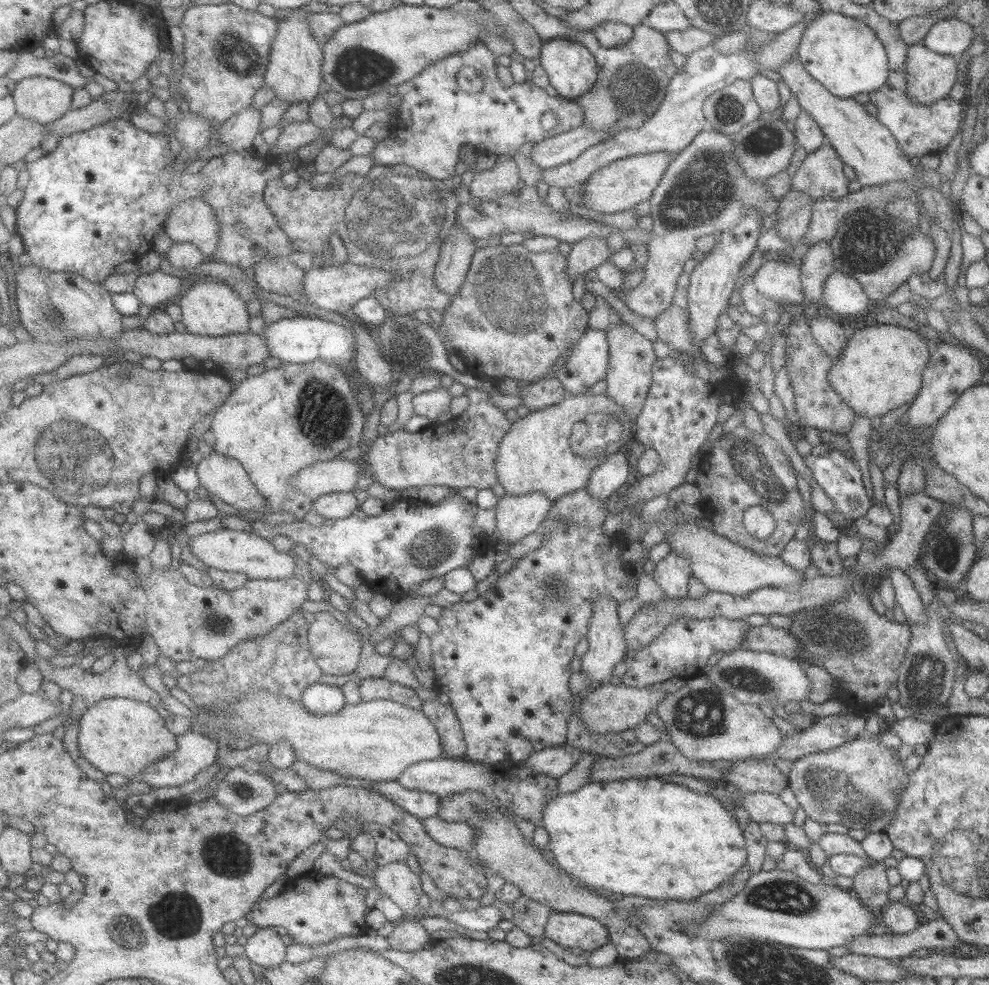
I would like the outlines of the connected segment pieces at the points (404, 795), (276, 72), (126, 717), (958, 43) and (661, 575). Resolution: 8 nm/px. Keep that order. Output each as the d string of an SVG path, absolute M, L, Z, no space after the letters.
M379 781L370 790L390 798L395 804L421 819L438 816L442 797L422 790L409 790L397 781Z
M305 7L292 9L284 19L279 22L279 34L272 44L270 52L270 66L266 73L265 86L270 87L275 92L275 97L284 101L302 103L313 102L322 93L324 80L324 50L312 31L309 17L312 12Z
M123 697L106 698L87 708L80 720L80 725L79 743L82 756L105 776L113 773L133 781L142 780L140 776L153 763L179 750L178 736L167 730L165 718L155 710L155 707L143 701Z
M955 17L941 18L931 25L921 39L923 46L940 55L964 53L973 40L972 26Z
M672 552L661 557L652 572L652 579L667 599L677 600L686 597L687 580L691 577L693 576L688 560Z

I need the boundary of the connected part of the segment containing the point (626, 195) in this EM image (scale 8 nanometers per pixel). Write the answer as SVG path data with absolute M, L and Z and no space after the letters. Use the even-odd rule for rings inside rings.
M657 152L618 159L597 169L579 186L583 190L582 206L611 214L631 210L636 204L650 199L671 160L671 155Z

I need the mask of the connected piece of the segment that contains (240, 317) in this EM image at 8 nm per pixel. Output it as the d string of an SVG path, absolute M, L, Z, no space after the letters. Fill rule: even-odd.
M212 279L192 286L179 302L186 330L203 337L220 337L250 331L252 314L248 302L227 282Z

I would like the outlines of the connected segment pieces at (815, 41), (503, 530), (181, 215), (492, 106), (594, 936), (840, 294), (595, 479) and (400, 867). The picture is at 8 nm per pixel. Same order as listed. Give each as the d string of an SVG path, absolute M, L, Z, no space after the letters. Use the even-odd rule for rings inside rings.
M819 11L806 22L796 56L813 80L839 98L877 91L888 77L888 58L875 33L864 22L838 12Z
M535 491L523 496L506 493L496 508L498 529L503 542L514 543L541 530L549 516L554 500L544 492Z
M205 199L180 202L172 210L166 230L166 234L175 243L191 242L210 259L213 259L219 249L220 232L219 217Z
M480 42L468 52L430 64L415 79L397 86L400 104L387 118L397 127L391 138L378 142L371 152L374 165L388 165L394 170L416 169L439 181L451 180L456 191L464 183L464 176L455 174L462 145L473 145L479 152L513 157L525 144L541 143L583 125L583 108L574 99L559 94L551 96L532 80L504 86L497 76L498 57ZM466 66L478 68L486 78L485 88L477 94L465 92L457 82L458 72ZM547 112L556 114L560 121L550 131L541 124Z
M554 911L546 924L544 936L567 950L587 955L607 942L609 932L594 917Z
M831 271L821 289L822 302L841 316L865 316L868 296L857 280L845 271Z
M615 452L594 468L584 487L591 498L604 500L625 485L629 476L629 462L626 458L627 455Z
M392 862L375 872L373 881L403 912L403 919L412 918L423 896L421 878L405 862Z

